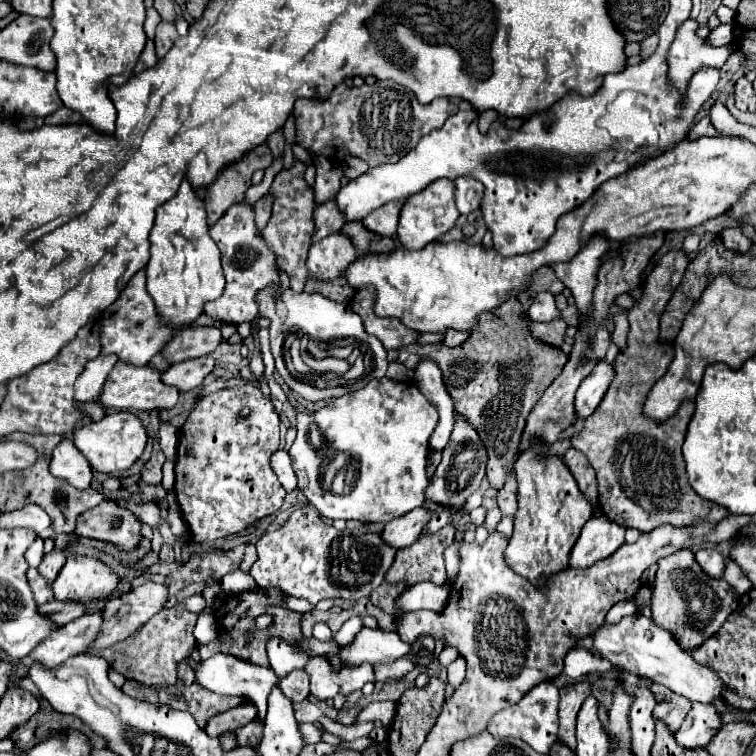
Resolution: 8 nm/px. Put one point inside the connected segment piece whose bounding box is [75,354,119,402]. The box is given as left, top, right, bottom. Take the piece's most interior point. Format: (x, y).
(90, 382)

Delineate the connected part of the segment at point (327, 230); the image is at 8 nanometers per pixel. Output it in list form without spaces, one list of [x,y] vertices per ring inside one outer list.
[[[329,200],[327,204],[319,204],[315,210],[315,234],[313,234],[313,242],[321,240],[333,232],[339,232],[345,224],[343,220],[343,212],[339,212],[339,208],[335,208],[335,200]]]

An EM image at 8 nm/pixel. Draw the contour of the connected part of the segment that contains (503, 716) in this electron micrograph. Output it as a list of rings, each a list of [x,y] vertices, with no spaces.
[[[553,682],[537,684],[517,704],[511,704],[509,708],[497,712],[491,718],[487,732],[491,732],[493,736],[499,736],[499,738],[519,738],[519,740],[527,742],[533,750],[547,754],[551,750],[551,746],[557,742],[557,728],[559,728],[557,706],[559,706],[559,688]]]

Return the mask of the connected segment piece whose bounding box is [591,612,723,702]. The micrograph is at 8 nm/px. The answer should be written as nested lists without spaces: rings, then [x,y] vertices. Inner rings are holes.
[[[641,612],[623,616],[617,624],[599,626],[597,632],[591,634],[591,638],[595,650],[615,668],[637,676],[647,676],[653,682],[663,684],[675,694],[681,694],[693,702],[711,702],[713,698],[721,696],[721,678],[713,670],[697,664],[687,650],[679,648],[677,640],[665,628],[659,628],[651,618],[645,618]]]

